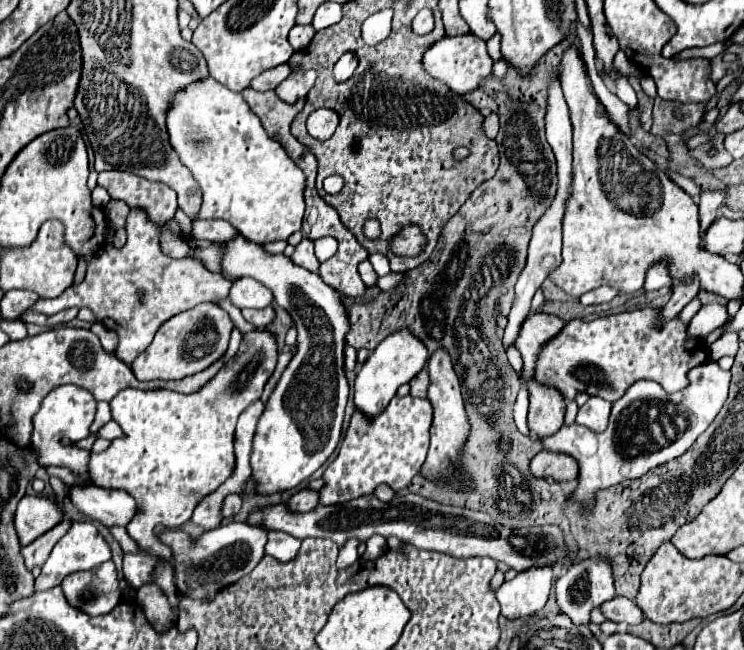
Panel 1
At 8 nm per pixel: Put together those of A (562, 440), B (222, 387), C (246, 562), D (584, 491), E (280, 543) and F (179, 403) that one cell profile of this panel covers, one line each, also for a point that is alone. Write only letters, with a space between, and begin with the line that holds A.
A D
B F
C
E

